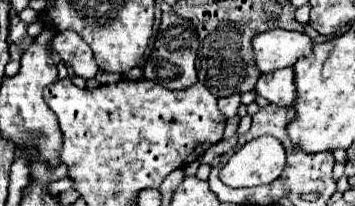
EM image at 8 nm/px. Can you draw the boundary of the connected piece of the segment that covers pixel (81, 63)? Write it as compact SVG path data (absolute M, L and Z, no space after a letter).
M74 31L58 33L52 41L52 49L74 69L76 75L92 79L98 73L98 65L90 53L90 47Z

